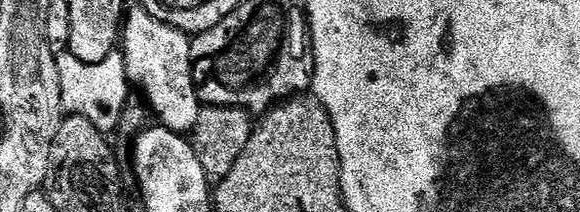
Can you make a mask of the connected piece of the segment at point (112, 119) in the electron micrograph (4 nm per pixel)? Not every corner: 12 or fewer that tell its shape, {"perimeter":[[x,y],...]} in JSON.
{"perimeter":[[56,59],[63,110],[113,134],[130,96],[126,61]]}

